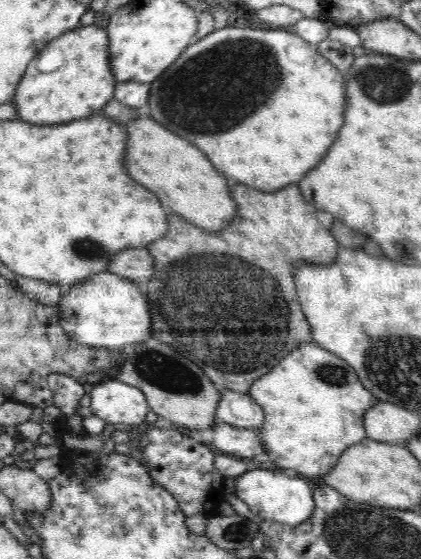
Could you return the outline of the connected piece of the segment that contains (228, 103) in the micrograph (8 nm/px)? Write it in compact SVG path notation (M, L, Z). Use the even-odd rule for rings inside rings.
M228 26L214 30L190 44L176 62L162 74L158 80L151 83L150 112L156 122L170 128L174 134L186 138L191 144L200 148L208 159L212 161L216 170L219 170L232 183L242 183L262 192L271 192L284 188L290 182L298 182L302 174L312 170L330 150L334 140L338 138L338 132L344 124L344 108L346 108L346 80L344 72L336 68L326 57L322 56L316 45L305 42L300 36L290 29L284 30L260 30L256 28L234 28Z

